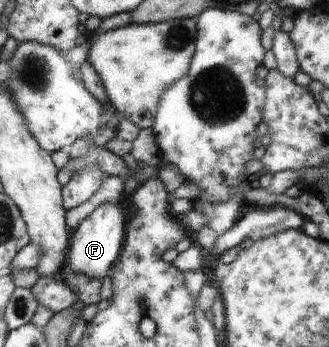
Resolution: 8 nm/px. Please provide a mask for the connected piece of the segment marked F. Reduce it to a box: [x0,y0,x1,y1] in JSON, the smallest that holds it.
[63,203,123,280]

